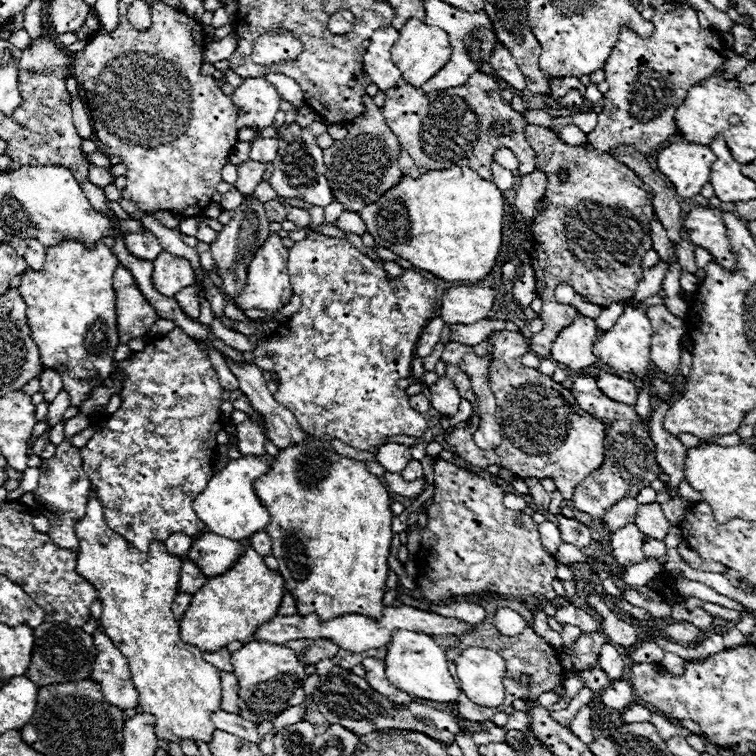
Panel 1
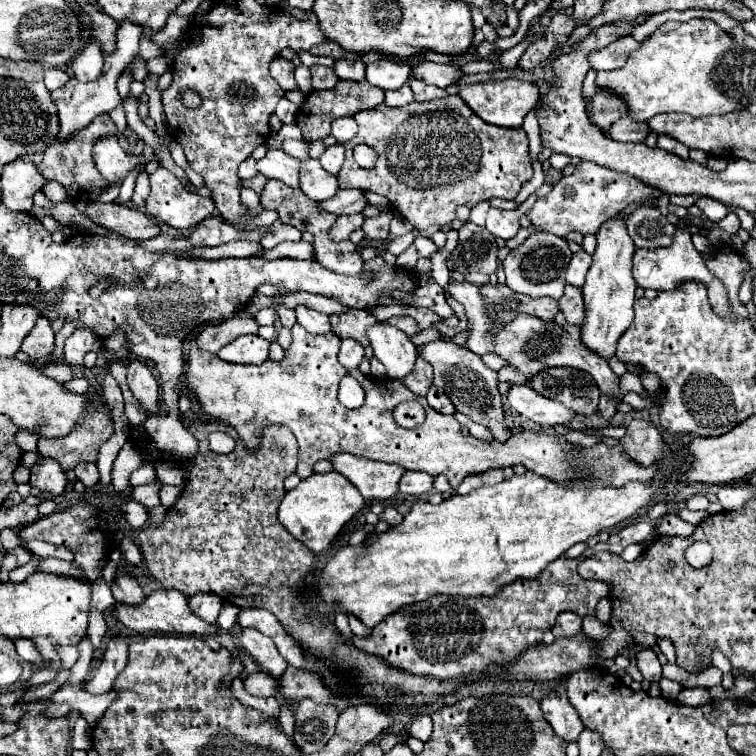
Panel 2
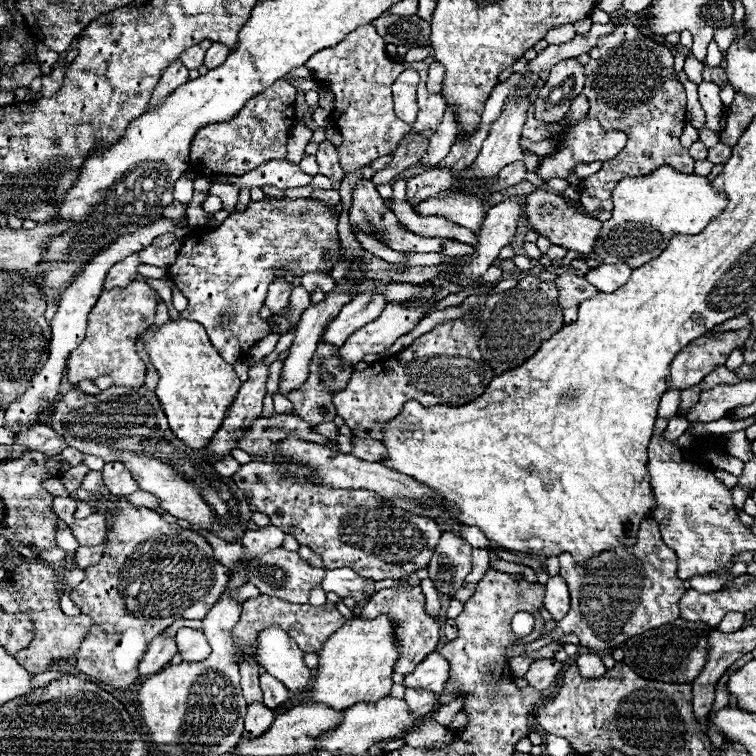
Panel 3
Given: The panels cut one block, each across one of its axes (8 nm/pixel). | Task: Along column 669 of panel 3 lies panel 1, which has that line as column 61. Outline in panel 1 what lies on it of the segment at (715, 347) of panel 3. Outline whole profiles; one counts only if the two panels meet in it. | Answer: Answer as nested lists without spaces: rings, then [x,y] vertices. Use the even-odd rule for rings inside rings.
[[[44,370],[40,376],[40,390],[44,394],[44,400],[50,404],[56,394],[62,390],[62,378],[58,370]]]

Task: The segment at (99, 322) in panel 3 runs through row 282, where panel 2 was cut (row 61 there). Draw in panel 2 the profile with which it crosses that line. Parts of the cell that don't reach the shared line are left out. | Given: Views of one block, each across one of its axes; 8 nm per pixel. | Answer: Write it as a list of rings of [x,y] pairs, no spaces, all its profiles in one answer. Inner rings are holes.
[[[136,56],[136,58],[130,62],[130,66],[126,66],[126,70],[132,74],[134,80],[140,80],[140,82],[150,76],[148,66],[146,66],[146,60],[142,60],[140,56]]]

